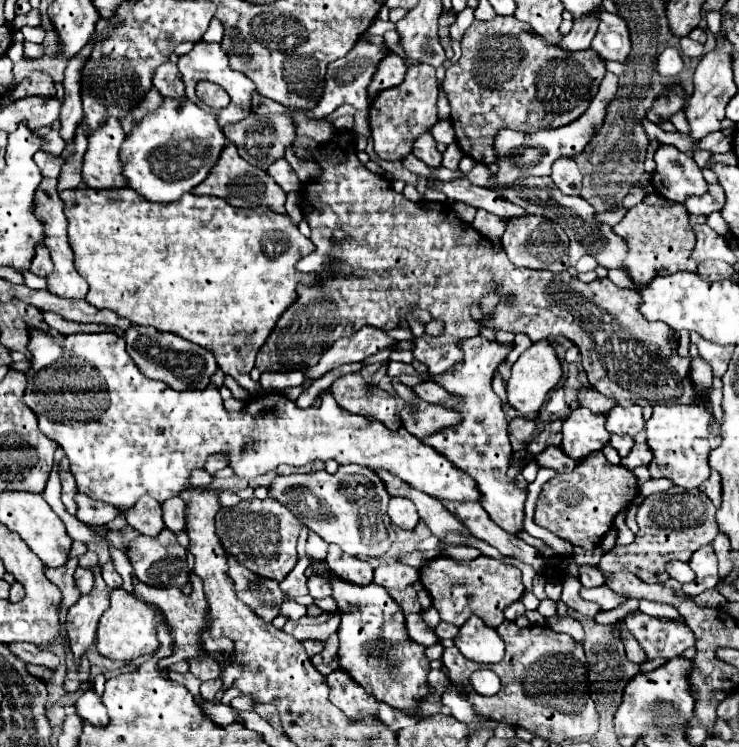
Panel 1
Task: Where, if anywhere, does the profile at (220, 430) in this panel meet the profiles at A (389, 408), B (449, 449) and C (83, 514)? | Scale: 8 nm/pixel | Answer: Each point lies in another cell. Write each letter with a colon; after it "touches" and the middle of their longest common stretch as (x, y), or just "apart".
A: touches (360, 414)
B: touches (455, 467)
C: touches (99, 500)

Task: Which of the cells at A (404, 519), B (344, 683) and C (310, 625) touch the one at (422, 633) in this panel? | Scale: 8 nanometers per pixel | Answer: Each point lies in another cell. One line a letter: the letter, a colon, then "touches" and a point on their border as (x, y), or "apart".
A: apart
B: apart
C: apart

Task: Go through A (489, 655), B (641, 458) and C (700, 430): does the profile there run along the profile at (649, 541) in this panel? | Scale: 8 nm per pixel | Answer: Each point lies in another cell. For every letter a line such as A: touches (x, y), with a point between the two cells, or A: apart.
A: apart
B: apart
C: touches (682, 487)

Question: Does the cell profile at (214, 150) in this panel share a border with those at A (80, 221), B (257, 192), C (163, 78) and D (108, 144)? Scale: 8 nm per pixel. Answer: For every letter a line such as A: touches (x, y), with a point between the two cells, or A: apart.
A: touches (157, 201)
B: touches (211, 169)
C: touches (175, 98)
D: touches (122, 161)

